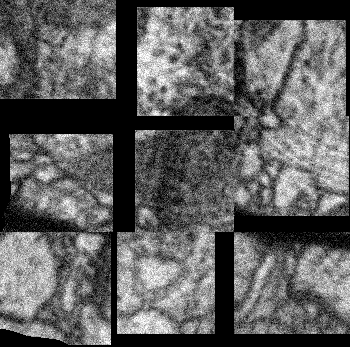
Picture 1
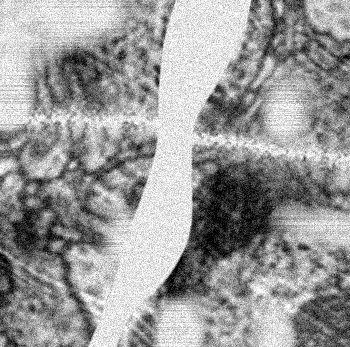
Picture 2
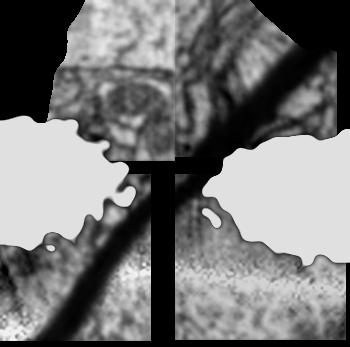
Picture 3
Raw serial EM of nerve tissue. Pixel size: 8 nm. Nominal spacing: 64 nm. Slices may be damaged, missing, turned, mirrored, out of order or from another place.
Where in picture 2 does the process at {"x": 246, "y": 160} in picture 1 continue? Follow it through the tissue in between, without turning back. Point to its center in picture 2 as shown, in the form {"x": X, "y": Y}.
{"x": 98, "y": 154}

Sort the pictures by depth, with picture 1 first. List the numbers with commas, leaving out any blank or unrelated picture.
1, 3, 2

